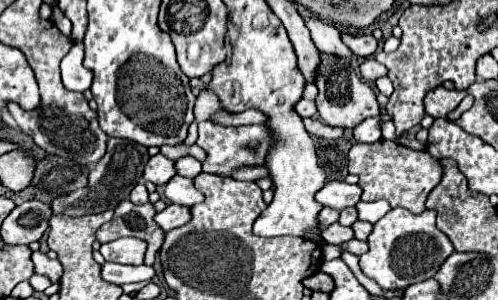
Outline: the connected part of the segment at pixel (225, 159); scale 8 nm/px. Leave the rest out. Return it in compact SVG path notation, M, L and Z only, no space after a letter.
M203 121L199 123L199 139L197 145L207 153L203 161L203 171L231 177L235 169L241 167L253 167L253 165L265 165L267 153L275 145L275 137L267 125L243 125L243 127L225 127L215 121Z

